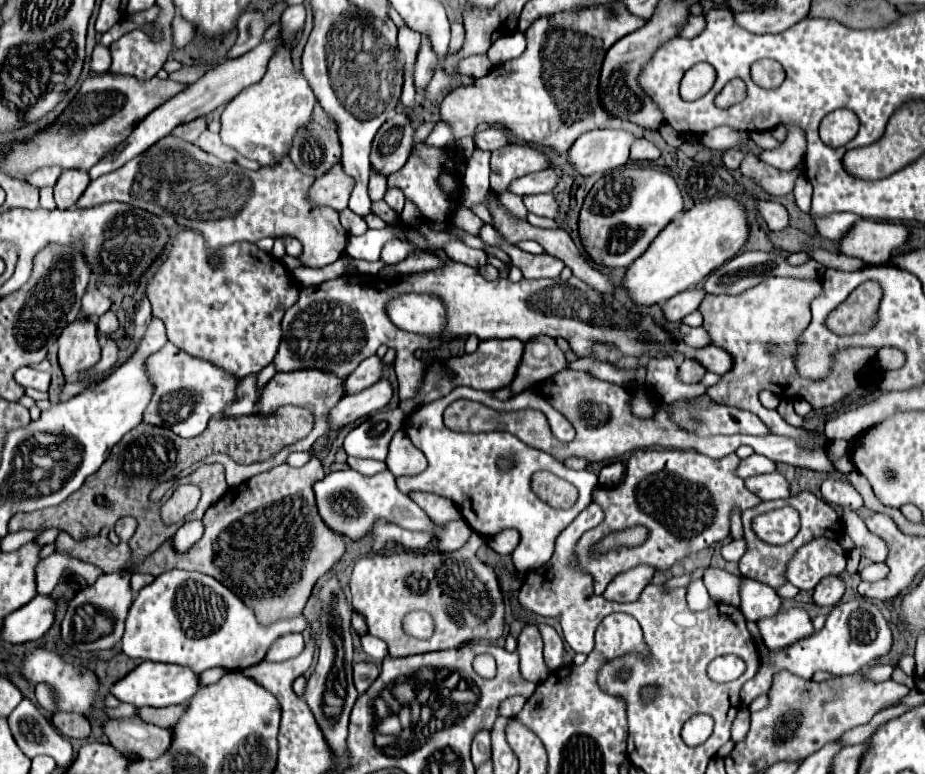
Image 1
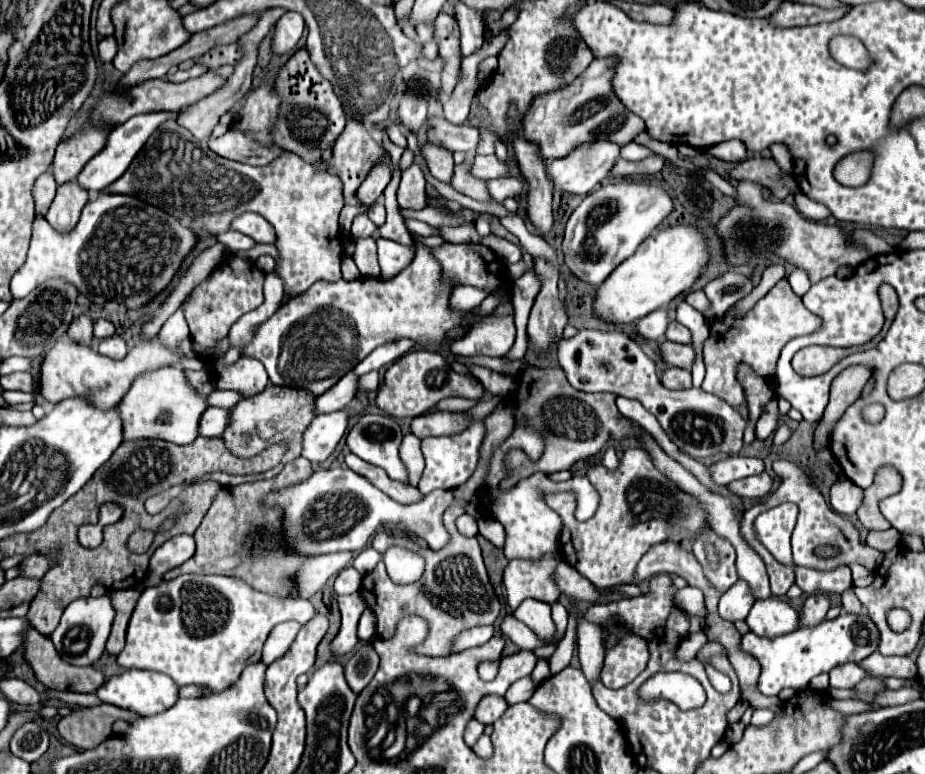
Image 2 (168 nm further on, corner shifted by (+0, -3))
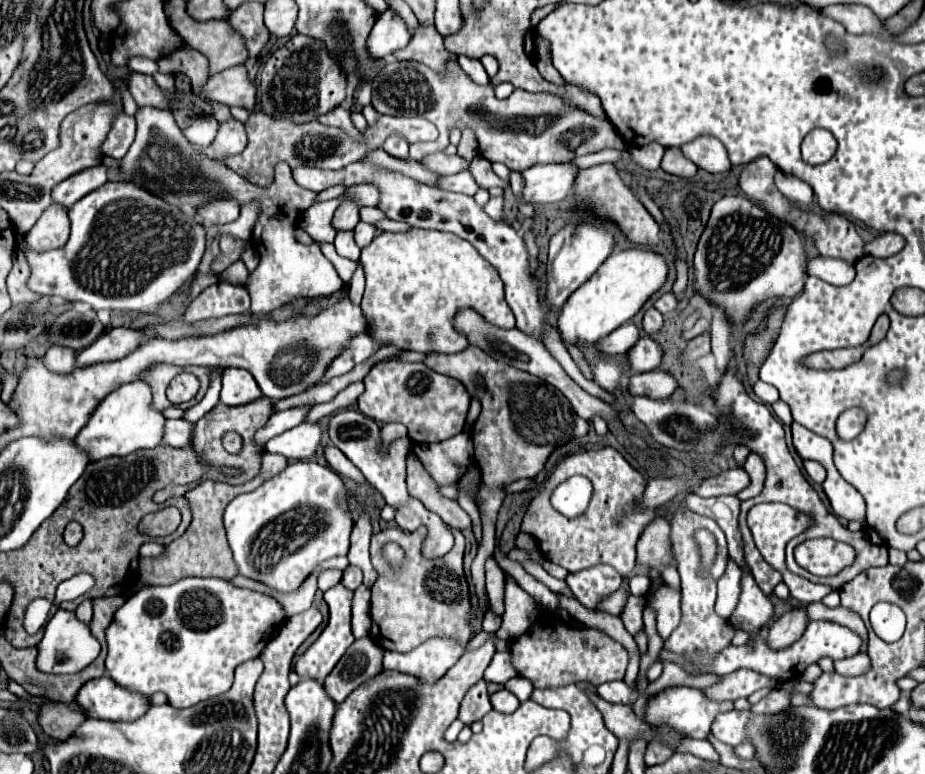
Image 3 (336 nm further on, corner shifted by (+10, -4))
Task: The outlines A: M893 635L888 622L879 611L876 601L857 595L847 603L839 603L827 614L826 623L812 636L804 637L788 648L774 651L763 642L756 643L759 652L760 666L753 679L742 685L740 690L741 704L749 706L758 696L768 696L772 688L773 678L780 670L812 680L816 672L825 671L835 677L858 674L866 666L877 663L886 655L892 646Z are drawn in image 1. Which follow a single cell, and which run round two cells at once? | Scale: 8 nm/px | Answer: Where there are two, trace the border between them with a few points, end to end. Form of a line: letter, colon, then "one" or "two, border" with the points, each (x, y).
A: one

